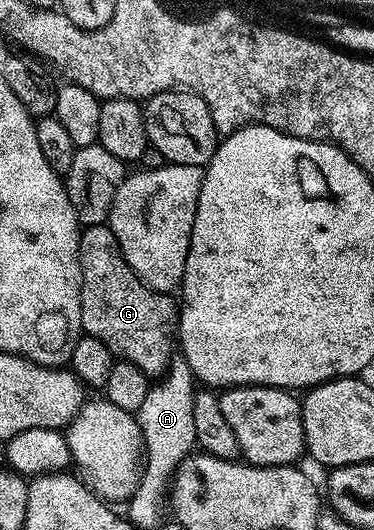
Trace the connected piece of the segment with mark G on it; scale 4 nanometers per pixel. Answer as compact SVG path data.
M107 223L89 224L81 231L80 327L106 345L116 360L138 366L150 378L163 373L178 332L178 304L172 299L147 288L130 270Z

